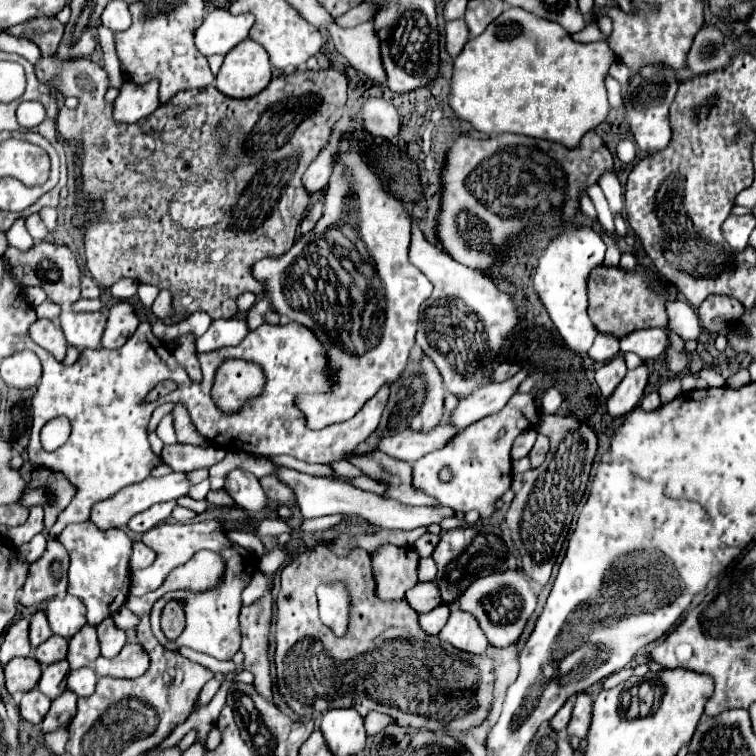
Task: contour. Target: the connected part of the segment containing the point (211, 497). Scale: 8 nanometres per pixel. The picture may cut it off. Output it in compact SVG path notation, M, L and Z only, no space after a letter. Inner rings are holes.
M222 489L222 491L208 491L206 501L208 501L210 505L226 505L226 507L234 507L234 505L236 505L236 501L234 501L224 489Z

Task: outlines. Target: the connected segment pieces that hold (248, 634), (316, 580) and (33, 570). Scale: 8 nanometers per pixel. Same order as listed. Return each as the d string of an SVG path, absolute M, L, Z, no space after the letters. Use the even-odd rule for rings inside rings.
M264 595L260 601L242 607L240 611L241 647L246 655L244 669L256 677L256 691L272 701L272 677L268 661L268 631L272 619L272 597Z
M310 545L282 569L280 591L276 597L278 615L274 663L278 691L286 705L300 717L312 715L314 711L324 713L336 707L354 707L362 717L370 711L380 711L396 717L400 725L410 725L414 729L456 733L478 727L492 705L492 659L462 653L438 637L426 635L418 629L418 615L406 605L406 601L382 601L374 597L374 588L370 555L364 549L354 549L350 557L336 557L324 545ZM332 581L346 581L354 595L354 613L344 637L336 637L318 619L316 589L322 583Z
M48 541L44 555L30 565L28 579L24 583L24 593L20 597L22 605L40 605L46 599L66 595L68 585L68 553L56 541Z

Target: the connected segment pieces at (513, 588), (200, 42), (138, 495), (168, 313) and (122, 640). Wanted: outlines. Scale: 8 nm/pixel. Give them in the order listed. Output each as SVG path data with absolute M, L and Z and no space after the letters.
M514 569L514 571L492 573L488 577L476 579L458 597L458 601L454 605L476 617L476 621L482 627L482 633L486 635L486 639L492 647L508 647L520 639L528 619L532 617L532 613L536 609L536 603L538 603L538 595L532 591L528 577L520 569Z
M214 9L196 31L196 47L206 57L214 53L226 55L238 43L248 39L252 25L252 15L232 15L226 9Z
M170 473L166 477L146 477L144 481L140 483L134 483L134 485L128 485L124 489L120 489L114 497L106 499L106 501L100 501L98 505L94 505L92 509L92 515L90 515L90 521L100 527L100 529L110 529L110 527L126 527L126 523L150 509L154 503L164 503L164 501L172 501L172 499L178 499L182 495L186 495L190 489L190 481L188 481L188 473Z
M160 291L160 295L156 297L156 301L152 305L152 313L162 321L164 319L172 321L172 297L170 297L170 291Z
M112 617L104 619L96 629L98 629L102 657L106 657L106 659L116 657L116 653L126 645L126 633L114 625Z

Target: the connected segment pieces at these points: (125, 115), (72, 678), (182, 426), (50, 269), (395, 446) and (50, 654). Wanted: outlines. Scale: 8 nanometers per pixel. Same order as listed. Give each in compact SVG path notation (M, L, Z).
M128 81L122 85L122 91L114 103L114 119L122 123L138 123L158 105L158 81L148 81L146 85L134 85Z
M82 667L68 673L68 689L78 697L90 697L94 693L96 673L92 667Z
M176 405L176 407L174 407L174 411L172 411L172 415L174 415L174 431L176 431L176 437L178 437L178 441L180 441L180 443L208 445L208 441L206 441L206 439L202 439L202 437L196 433L196 429L194 429L194 425L192 425L190 417L188 417L186 407Z
M42 241L42 243L34 245L30 251L20 251L16 247L8 247L6 263L10 267L10 273L22 285L42 287L46 291L48 299L58 305L72 305L80 299L80 269L78 269L76 257L64 245L56 245L52 241Z
M438 425L434 427L432 431L402 431L402 433L394 433L394 435L386 435L378 441L376 449L394 457L394 459L400 459L400 461L406 461L406 463L414 463L418 461L418 457L424 457L426 453L434 451L434 449L440 449L442 445L446 445L446 441L450 437L454 437L456 433L460 433L460 429L456 427L450 427L450 425Z
M52 635L48 641L44 641L42 645L36 647L34 659L40 665L50 665L54 661L62 661L66 657L66 651L68 651L68 641L64 637Z

